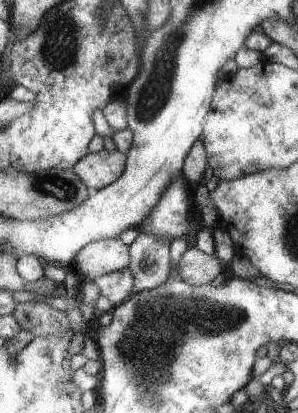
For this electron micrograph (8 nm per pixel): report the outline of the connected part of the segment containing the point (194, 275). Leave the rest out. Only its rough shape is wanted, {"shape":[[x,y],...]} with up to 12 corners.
{"shape":[[187,249],[178,264],[183,280],[195,286],[222,276],[221,259]]}

